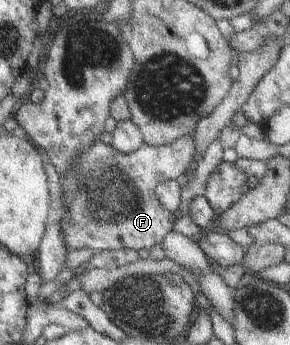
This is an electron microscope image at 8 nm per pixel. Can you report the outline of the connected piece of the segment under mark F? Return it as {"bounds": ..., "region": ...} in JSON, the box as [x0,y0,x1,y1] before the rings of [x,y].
{"bounds":[60,135,197,253],"region":[[[186,135],[177,142],[160,146],[142,145],[140,149],[125,153],[97,141],[78,155],[77,163],[65,177],[60,178],[61,194],[66,209],[70,211],[68,221],[60,220],[68,252],[73,249],[92,249],[95,253],[108,249],[131,248],[132,250],[152,250],[175,229],[177,222],[174,213],[165,209],[158,200],[157,189],[160,183],[167,180],[177,180],[190,170],[190,163],[197,158],[197,144],[193,135]]]}

